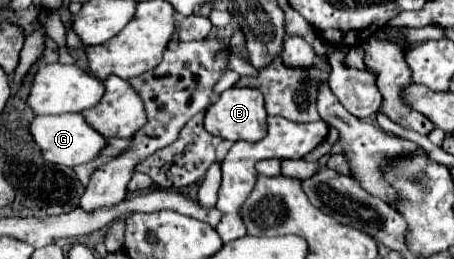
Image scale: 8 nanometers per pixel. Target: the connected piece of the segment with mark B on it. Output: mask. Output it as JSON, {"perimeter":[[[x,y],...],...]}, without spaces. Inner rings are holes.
{"perimeter":[[[230,88],[220,94],[218,102],[214,102],[206,110],[204,126],[210,134],[220,136],[224,140],[246,140],[246,142],[258,142],[264,138],[266,132],[266,110],[264,110],[264,96],[260,90],[252,88]]]}

